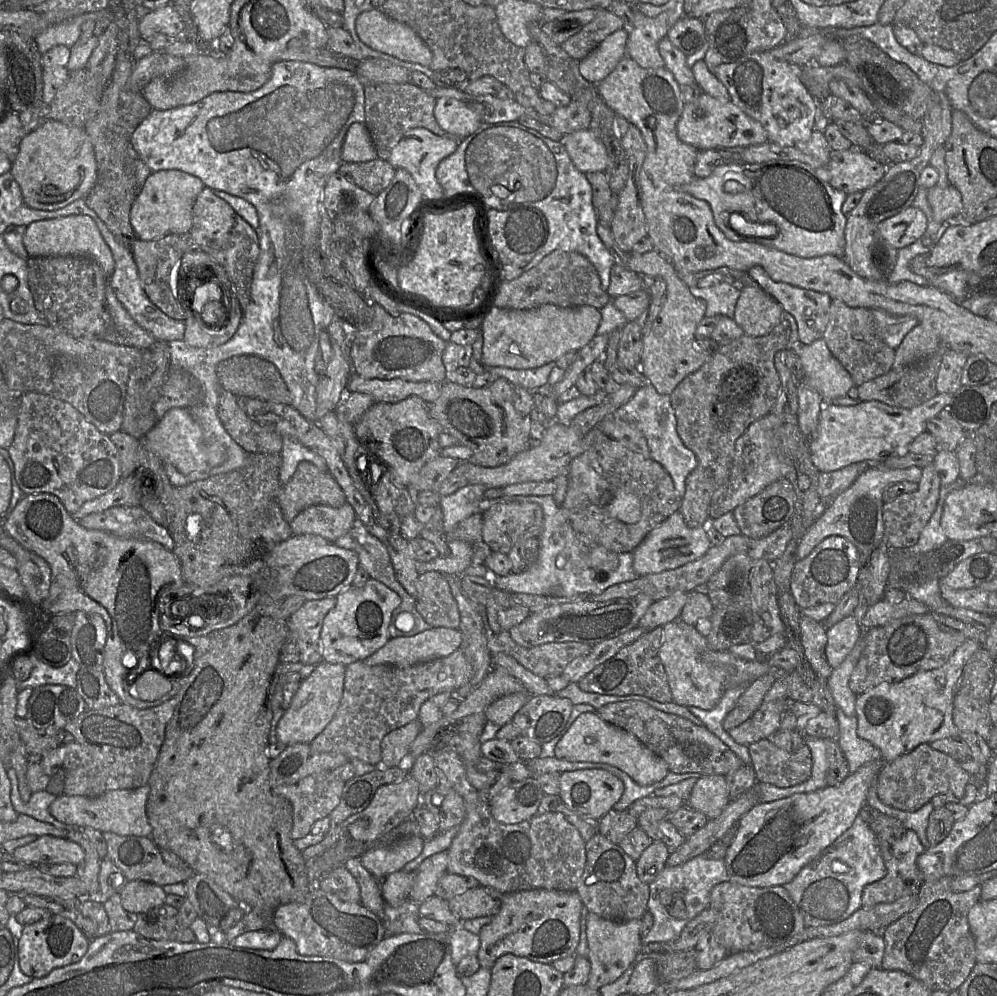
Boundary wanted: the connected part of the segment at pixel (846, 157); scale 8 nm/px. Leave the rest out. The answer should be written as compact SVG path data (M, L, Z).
M832 149L827 165L831 175L829 184L847 195L864 192L882 179L887 168L887 165L872 158L863 150Z

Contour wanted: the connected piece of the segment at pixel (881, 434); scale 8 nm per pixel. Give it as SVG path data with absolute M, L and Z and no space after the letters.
M938 393L912 408L897 408L880 401L864 401L853 406L825 403L818 427L810 440L810 453L820 472L832 472L858 462L882 462L909 453L910 443L926 431L927 422L951 403L953 394Z

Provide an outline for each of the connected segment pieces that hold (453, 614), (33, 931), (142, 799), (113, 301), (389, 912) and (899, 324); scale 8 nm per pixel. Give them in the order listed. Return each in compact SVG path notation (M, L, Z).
M438 571L420 573L416 588L416 609L427 624L432 628L459 628L458 605L444 574Z
M52 915L23 926L18 941L18 961L21 971L32 978L42 978L52 970L77 963L87 952L89 940L71 920Z
M146 784L137 789L110 790L96 797L62 794L50 805L49 812L56 820L78 829L91 827L121 836L151 837L152 827L146 813L149 792L150 786Z
M110 285L106 287L106 299L112 320L119 334L127 341L127 345L144 351L157 341L135 322L122 303L117 299Z
M409 899L400 906L385 905L383 921L385 923L386 936L401 933L421 934L424 933L419 926L419 905Z
M871 309L876 335L894 350L905 336L919 323L914 316L897 316L880 309Z

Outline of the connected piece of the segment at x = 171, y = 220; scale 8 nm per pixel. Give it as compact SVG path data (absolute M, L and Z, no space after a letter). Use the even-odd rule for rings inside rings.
M180 170L152 172L136 197L130 223L138 239L150 241L168 234L186 233L192 226L193 204L205 187L194 175Z

